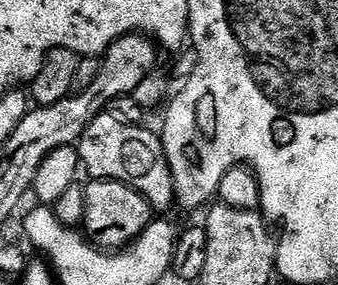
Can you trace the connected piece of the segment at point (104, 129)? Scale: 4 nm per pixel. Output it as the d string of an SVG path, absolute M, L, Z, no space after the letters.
M113 114L93 118L77 145L79 159L88 177L97 180L116 180L137 190L151 203L156 213L167 212L176 207L175 183L169 170L163 141L147 129L147 126L125 125Z

